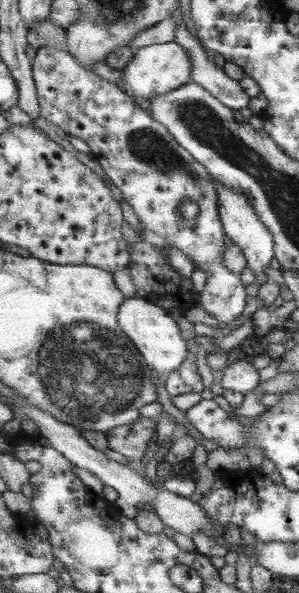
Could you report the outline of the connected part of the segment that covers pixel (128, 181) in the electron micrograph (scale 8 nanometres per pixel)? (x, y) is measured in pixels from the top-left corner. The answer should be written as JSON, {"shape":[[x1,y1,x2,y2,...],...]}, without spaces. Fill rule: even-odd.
{"shape":[[42,44,33,59,33,75,37,84,42,117,58,125,71,136,78,137,91,148,92,158,101,165,109,180,120,190,124,199,134,208,146,230,162,236,172,247,188,254,192,261,206,272,206,284,200,293,201,308,222,323,236,321,253,293,248,285,242,283,240,274,230,271,225,265,224,237,225,225,221,219,221,200,218,199,217,185,208,172,189,151,178,143,169,128,153,118,152,113,136,105,133,97,118,84,97,75,95,71,82,67,70,54,68,45],[186,198,200,204,200,215,196,219,186,219,182,215,182,202]]}

